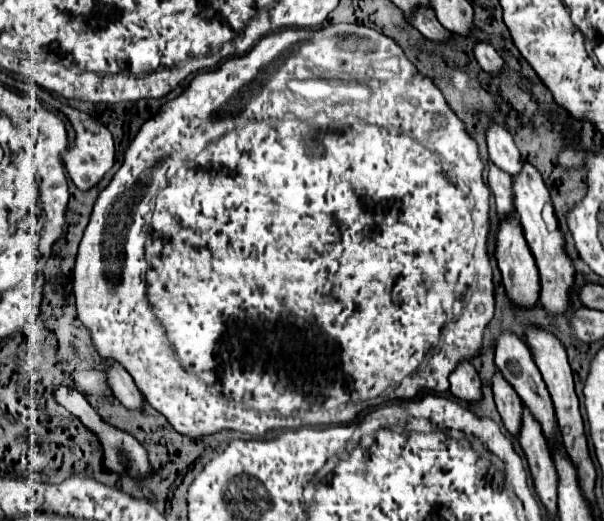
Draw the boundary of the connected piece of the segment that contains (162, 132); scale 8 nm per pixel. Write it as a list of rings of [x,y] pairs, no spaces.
[[[334,24],[334,26],[326,26],[326,28],[320,28],[320,30],[298,30],[298,28],[288,28],[288,30],[280,30],[280,32],[276,32],[276,34],[270,34],[270,36],[266,36],[266,38],[262,38],[262,40],[260,40],[260,42],[258,42],[258,44],[256,44],[256,46],[254,46],[254,48],[252,48],[252,50],[250,50],[250,52],[248,52],[248,54],[246,54],[246,56],[238,56],[238,58],[230,58],[230,60],[226,60],[226,62],[224,62],[224,64],[222,64],[222,66],[220,66],[220,68],[216,68],[216,70],[212,70],[212,72],[202,72],[202,74],[198,74],[198,76],[194,76],[194,78],[192,78],[192,82],[190,82],[190,86],[188,86],[188,88],[186,88],[186,90],[184,90],[184,92],[182,92],[182,94],[180,94],[180,96],[178,96],[178,98],[174,98],[174,100],[170,100],[170,102],[166,102],[166,104],[164,104],[164,106],[162,106],[162,108],[160,108],[160,110],[158,110],[158,112],[156,112],[156,114],[154,114],[154,116],[152,116],[152,118],[150,118],[150,120],[146,120],[146,122],[144,122],[144,124],[142,124],[142,128],[140,128],[140,130],[138,130],[138,134],[136,134],[136,136],[134,136],[134,140],[132,140],[132,142],[130,142],[130,146],[128,146],[128,150],[126,150],[126,152],[124,152],[124,162],[122,162],[122,166],[120,166],[120,170],[118,170],[118,172],[116,172],[116,174],[114,174],[114,178],[112,178],[112,182],[110,182],[110,184],[108,184],[108,186],[106,186],[106,188],[104,188],[104,190],[102,190],[102,192],[100,192],[100,194],[98,194],[98,200],[96,200],[96,204],[94,204],[94,210],[92,210],[92,216],[90,216],[90,224],[88,224],[88,226],[86,226],[86,230],[84,230],[84,236],[82,236],[82,242],[80,242],[80,248],[78,248],[78,258],[76,258],[76,268],[74,268],[74,296],[76,296],[76,312],[78,312],[78,318],[80,318],[80,322],[82,322],[82,324],[84,324],[84,326],[86,326],[86,328],[88,328],[88,332],[90,332],[90,338],[92,338],[92,344],[94,344],[94,348],[96,348],[96,352],[98,352],[98,354],[100,354],[100,356],[102,356],[102,358],[104,358],[104,360],[116,360],[116,362],[118,362],[118,364],[120,364],[120,366],[124,366],[124,368],[126,368],[126,370],[128,370],[128,374],[130,374],[130,376],[132,376],[132,378],[134,378],[134,382],[136,382],[136,386],[138,386],[138,390],[140,390],[140,392],[142,392],[142,394],[144,394],[144,398],[146,398],[146,402],[148,402],[148,404],[150,404],[150,406],[152,406],[152,408],[154,408],[154,410],[158,410],[158,412],[160,412],[160,414],[162,414],[162,416],[164,416],[164,418],[166,418],[166,420],[168,420],[168,422],[170,422],[170,424],[172,424],[172,426],[174,426],[174,430],[176,430],[176,432],[180,432],[180,434],[184,434],[184,436],[190,436],[190,438],[200,438],[200,436],[208,436],[208,434],[216,434],[216,432],[222,432],[222,430],[238,430],[238,432],[244,432],[244,434],[250,434],[250,436],[264,436],[264,434],[266,434],[266,432],[270,432],[270,430],[296,430],[296,428],[298,428],[298,426],[318,426],[318,424],[346,424],[346,422],[352,422],[352,420],[354,420],[354,418],[356,418],[356,416],[358,416],[358,414],[360,414],[360,412],[362,412],[362,410],[364,410],[364,408],[366,408],[366,406],[368,406],[368,404],[370,404],[370,402],[372,402],[372,400],[376,400],[376,398],[380,398],[380,396],[388,396],[388,392],[390,392],[390,400],[412,400],[412,398],[416,398],[416,394],[418,394],[418,392],[424,392],[424,390],[428,390],[428,392],[434,392],[434,394],[442,394],[442,392],[448,392],[448,388],[450,388],[450,384],[448,384],[448,376],[450,376],[450,374],[452,374],[452,370],[454,370],[454,368],[456,368],[456,366],[458,366],[458,364],[460,364],[460,362],[462,362],[462,360],[470,360],[470,358],[472,358],[472,356],[474,356],[474,354],[476,354],[476,352],[480,352],[480,350],[482,350],[482,338],[484,338],[484,330],[486,330],[486,326],[488,326],[488,324],[490,324],[490,320],[492,320],[492,318],[494,318],[494,304],[496,304],[496,300],[494,300],[494,284],[492,284],[492,268],[490,268],[490,262],[488,262],[488,254],[486,254],[486,246],[484,246],[484,248],[482,248],[482,246],[480,246],[480,250],[484,250],[484,266],[480,266],[480,270],[478,270],[478,282],[474,282],[474,276],[476,276],[476,266],[474,266],[474,250],[476,250],[476,243],[477,243],[477,239],[478,239],[478,240],[480,240],[480,237],[482,237],[482,236],[486,236],[486,234],[488,234],[488,230],[490,230],[490,216],[488,216],[488,214],[490,214],[490,188],[488,188],[488,186],[486,186],[486,182],[484,182],[484,178],[482,178],[482,172],[484,172],[484,166],[486,166],[486,164],[484,164],[484,160],[482,160],[482,158],[480,158],[480,150],[478,150],[478,144],[476,144],[476,140],[474,140],[474,138],[472,138],[472,136],[470,136],[470,134],[468,134],[468,130],[466,130],[466,126],[464,126],[464,122],[462,122],[462,120],[460,120],[460,118],[458,118],[458,116],[456,116],[456,112],[452,112],[452,110],[450,110],[450,108],[448,108],[448,102],[446,102],[446,100],[444,100],[444,94],[442,94],[442,92],[440,92],[440,90],[438,90],[438,86],[434,86],[434,82],[432,82],[432,80],[430,80],[430,78],[428,78],[428,76],[422,76],[422,74],[420,74],[420,72],[418,72],[418,70],[416,70],[416,66],[414,66],[414,64],[412,64],[412,62],[410,62],[410,60],[408,60],[408,58],[406,58],[406,54],[404,54],[404,50],[402,50],[402,48],[400,48],[400,46],[398,46],[398,44],[396,44],[396,42],[394,42],[394,40],[392,40],[392,38],[388,38],[388,36],[384,36],[384,34],[382,34],[382,32],[378,32],[378,30],[374,30],[374,28],[366,28],[366,26],[360,26],[360,24]]]

